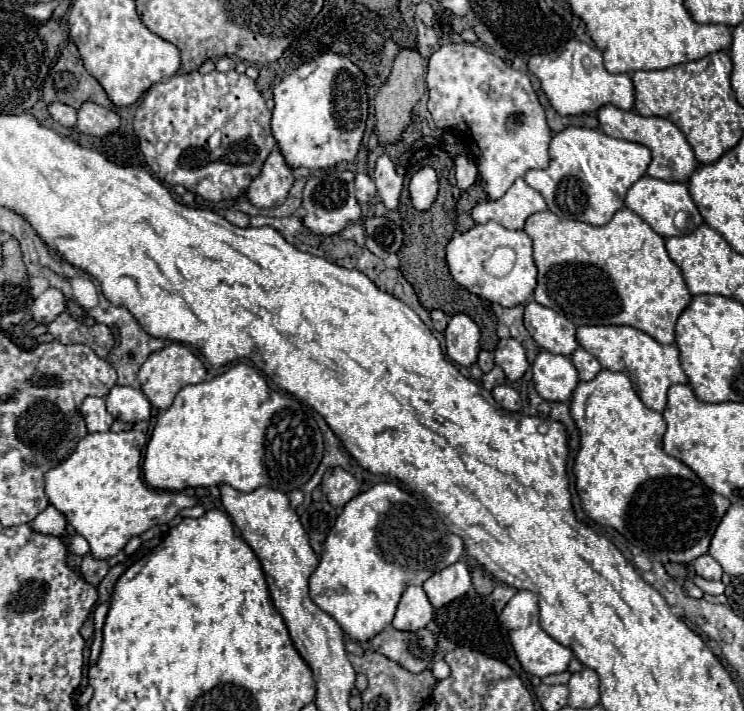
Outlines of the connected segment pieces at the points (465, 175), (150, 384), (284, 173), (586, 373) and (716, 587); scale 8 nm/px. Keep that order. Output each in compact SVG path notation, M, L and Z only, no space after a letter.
M455 156L455 178L461 190L467 190L469 186L473 186L477 180L477 174L479 172L473 162L469 162L465 156Z
M169 344L167 348L163 348L161 352L153 352L145 364L139 368L139 382L141 382L141 390L147 396L147 400L151 402L151 406L155 406L157 410L167 410L173 404L173 398L177 396L177 392L187 386L187 384L199 384L205 380L205 366L203 362L183 344Z
M275 148L265 160L261 174L247 188L247 198L257 208L281 206L293 186L293 170L285 164L281 152Z
M577 348L577 350L569 356L569 360L571 360L573 366L577 368L579 380L593 380L593 378L599 374L599 370L601 370L601 364L599 364L587 350L583 350L583 348Z
M695 576L693 578L693 582L695 582L695 586L699 586L703 592L707 592L707 594L723 594L725 592L725 584L723 582L713 582L713 580L705 580L705 578L701 578L701 576Z

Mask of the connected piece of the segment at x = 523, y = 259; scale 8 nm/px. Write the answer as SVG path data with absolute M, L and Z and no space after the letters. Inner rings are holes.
M487 222L487 224L475 224L471 230L467 230L465 234L457 234L449 240L447 248L445 248L445 256L447 256L447 266L451 276L469 292L497 302L501 306L515 306L515 304L525 304L535 288L535 280L537 280L537 268L533 262L533 248L531 248L531 238L523 232L523 230L507 230L497 222ZM497 246L511 246L517 254L517 260L513 264L513 268L509 270L509 274L497 278L491 276L483 270L483 260L487 260L493 250Z

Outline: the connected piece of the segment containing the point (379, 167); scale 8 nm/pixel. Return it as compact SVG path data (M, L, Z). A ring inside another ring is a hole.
M379 156L375 162L375 171L372 172L372 178L377 188L378 195L381 196L383 204L393 210L399 204L401 188L403 188L403 176L395 172L393 162L389 162L389 156Z

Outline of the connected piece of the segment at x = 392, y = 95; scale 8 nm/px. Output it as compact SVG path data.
M401 48L385 84L375 94L375 126L381 144L395 144L411 120L411 110L425 92L425 66L417 48Z

